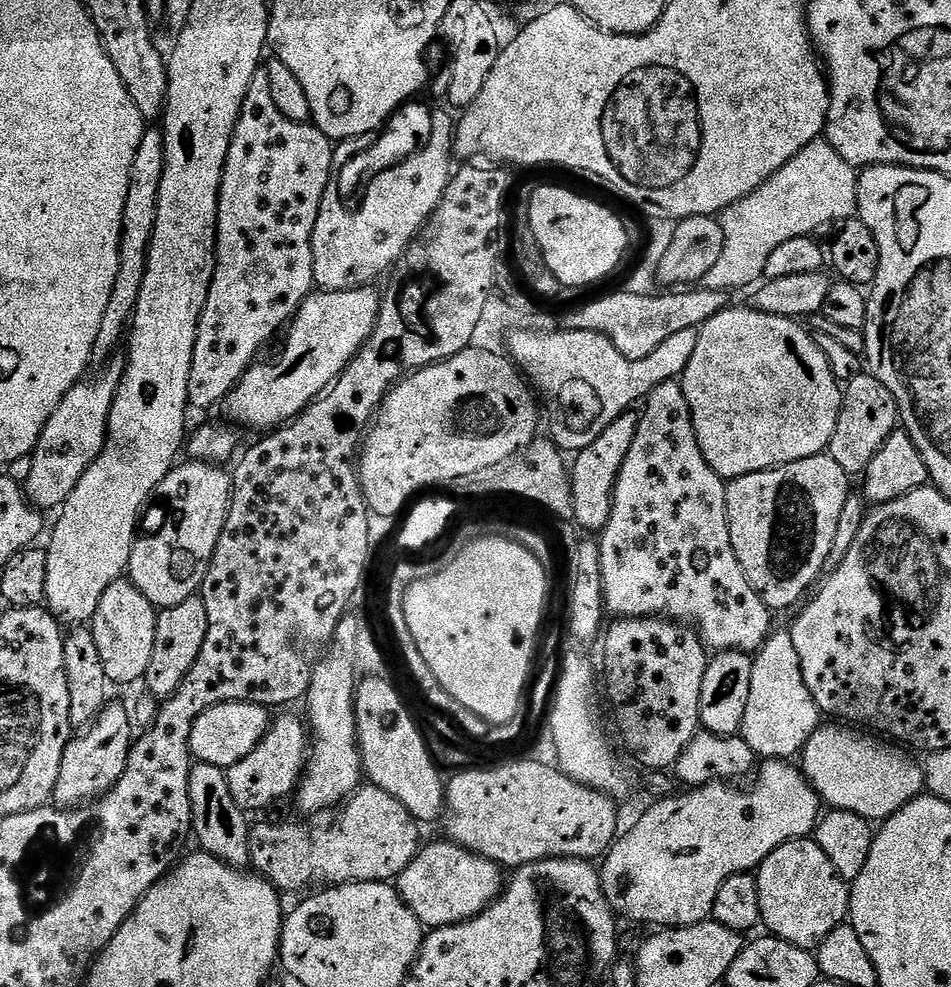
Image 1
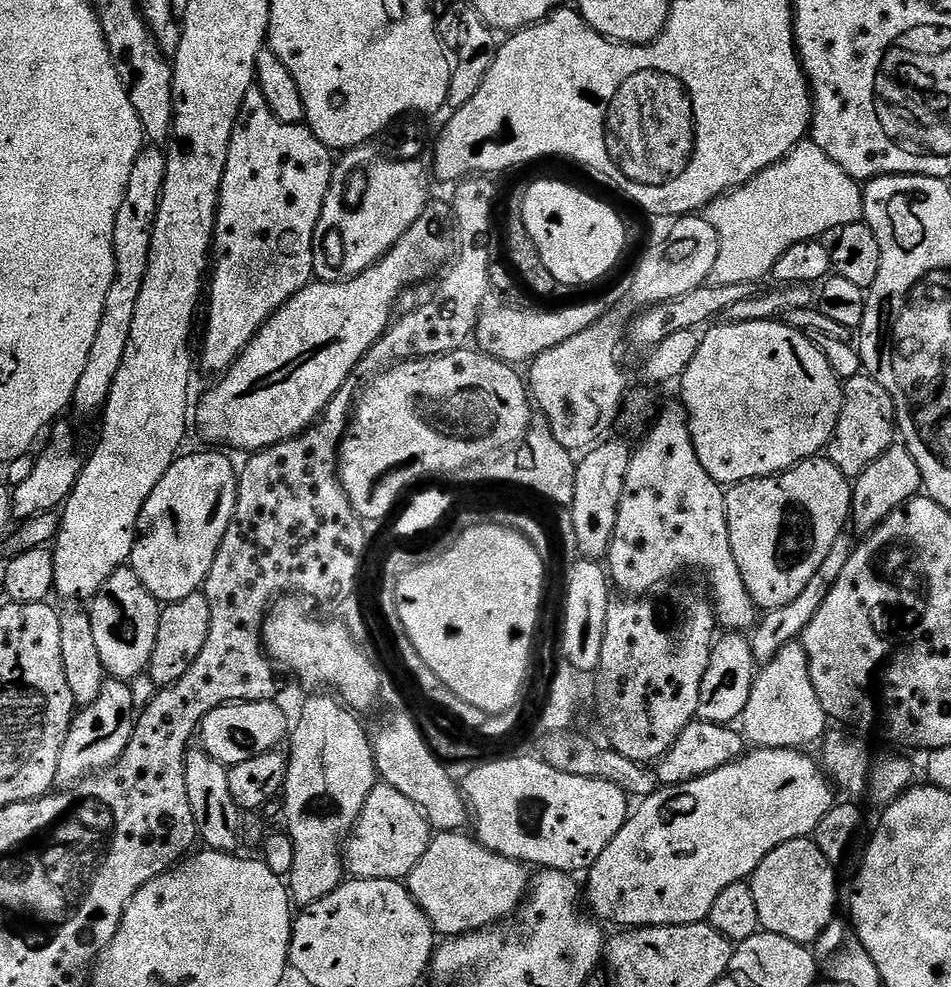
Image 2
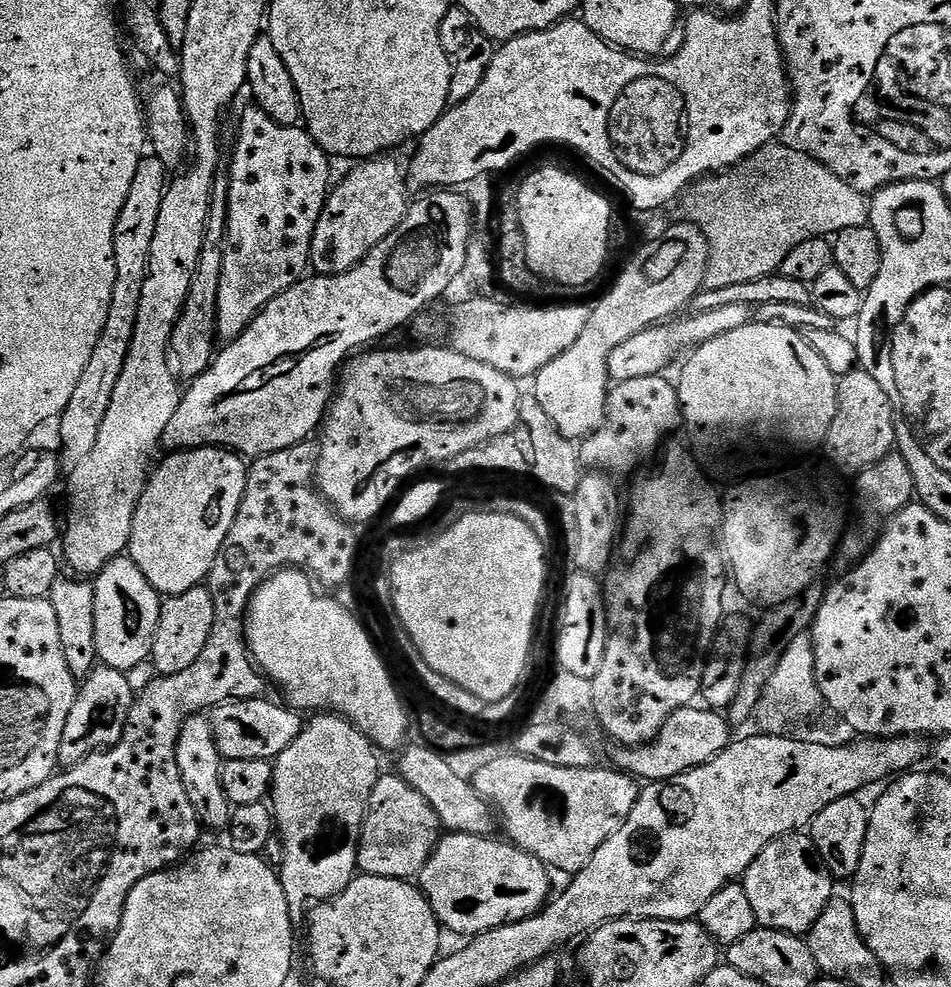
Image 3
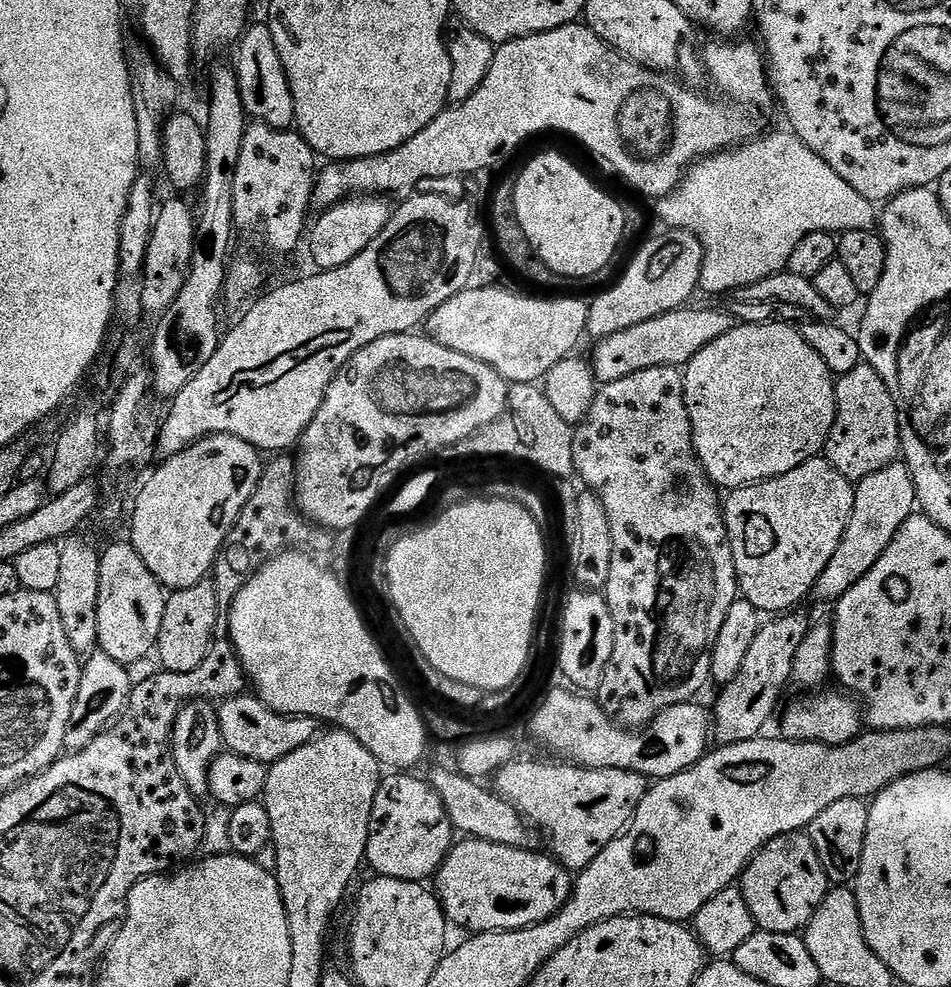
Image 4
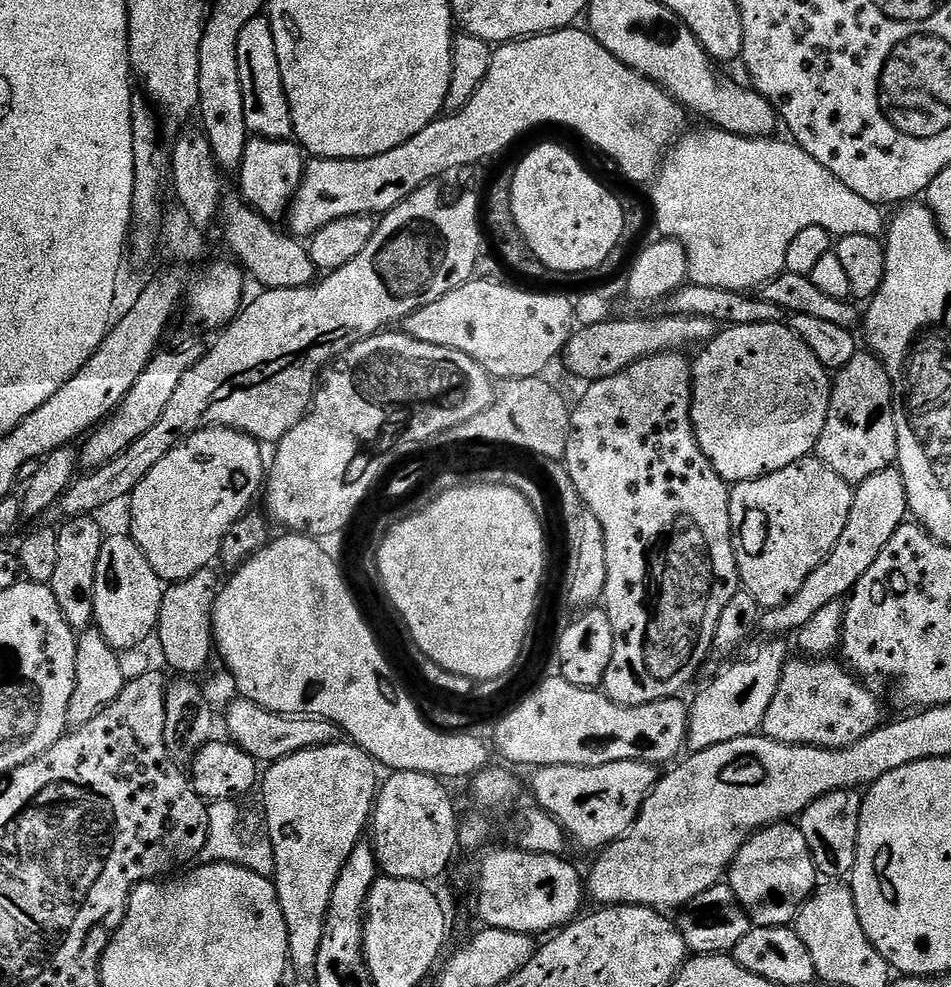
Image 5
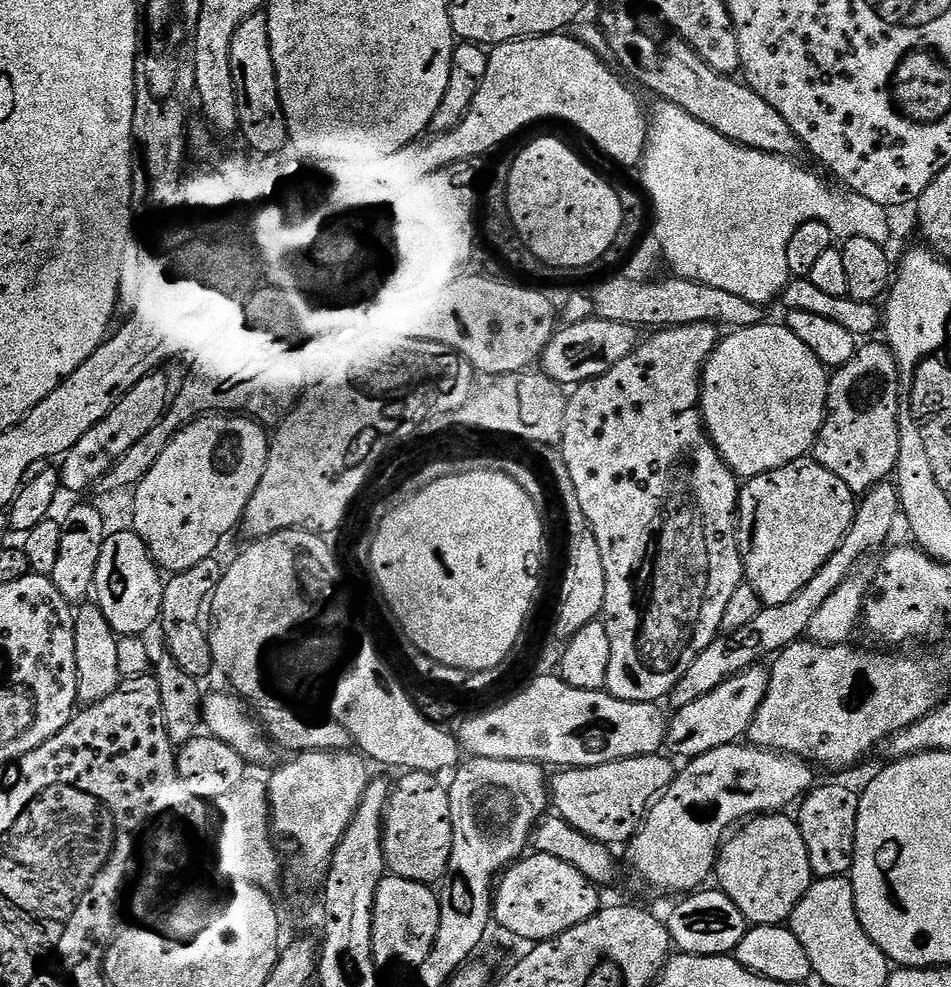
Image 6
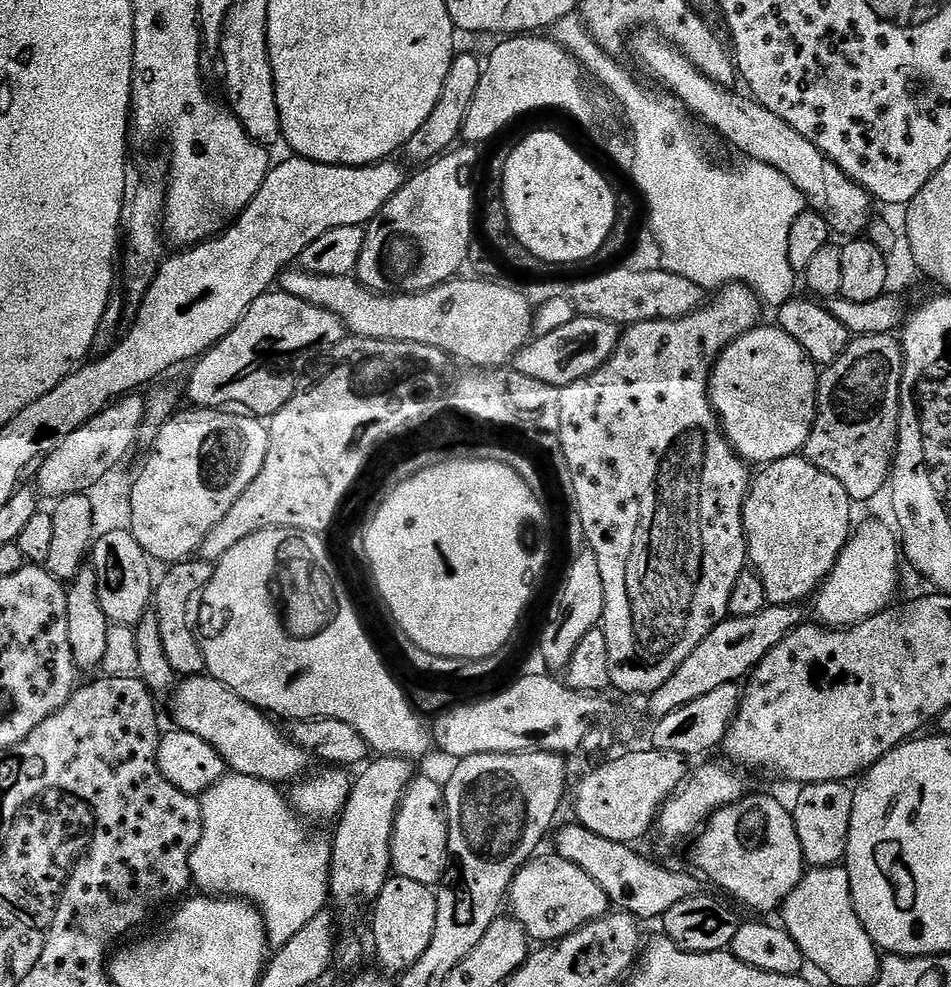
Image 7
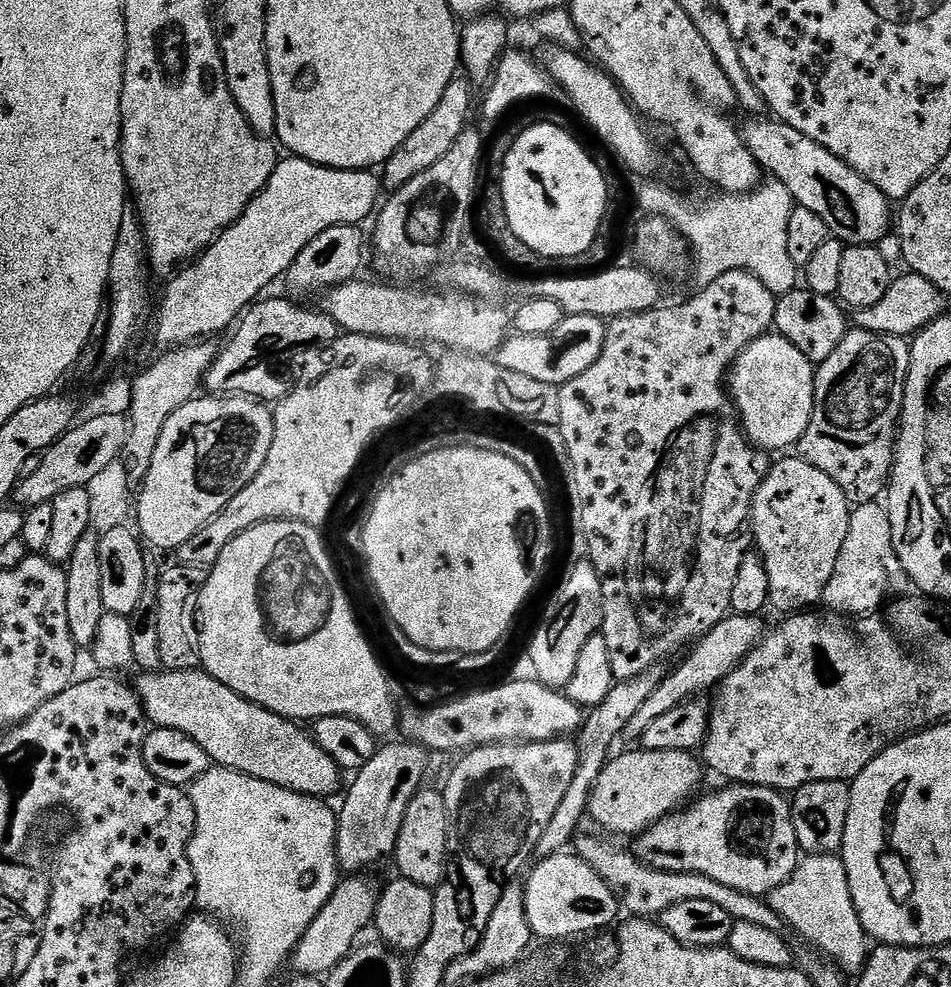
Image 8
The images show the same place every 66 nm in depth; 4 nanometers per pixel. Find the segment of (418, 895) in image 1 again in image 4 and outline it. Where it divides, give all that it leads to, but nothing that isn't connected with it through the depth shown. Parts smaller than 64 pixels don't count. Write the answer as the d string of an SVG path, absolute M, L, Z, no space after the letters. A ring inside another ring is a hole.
M475 838L461 841L450 849L434 877L444 914L455 927L469 928L472 934L529 928L555 916L570 899L573 877L551 855Z

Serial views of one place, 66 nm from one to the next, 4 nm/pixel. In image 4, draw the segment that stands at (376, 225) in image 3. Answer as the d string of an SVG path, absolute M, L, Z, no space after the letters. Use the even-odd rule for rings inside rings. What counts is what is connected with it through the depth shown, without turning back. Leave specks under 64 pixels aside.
M354 196L333 208L323 209L316 225L314 220L306 236L306 248L308 244L308 252L317 264L315 267L320 270L341 268L346 266L346 262L358 258L358 254L362 254L378 234L382 234L386 222L392 217L393 209L388 208L388 204L387 199L376 196Z

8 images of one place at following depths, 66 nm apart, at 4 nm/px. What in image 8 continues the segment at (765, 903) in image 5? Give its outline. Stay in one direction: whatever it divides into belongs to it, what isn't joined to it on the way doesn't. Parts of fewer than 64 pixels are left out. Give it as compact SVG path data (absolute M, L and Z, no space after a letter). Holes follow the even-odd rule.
M753 784L724 787L728 788L712 792L690 808L651 824L635 841L635 855L662 872L702 874L722 882L722 886L730 886L730 890L767 898L794 874L802 859L789 797Z

